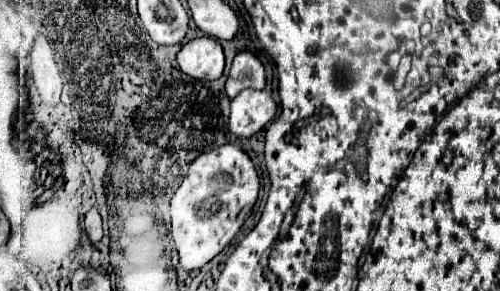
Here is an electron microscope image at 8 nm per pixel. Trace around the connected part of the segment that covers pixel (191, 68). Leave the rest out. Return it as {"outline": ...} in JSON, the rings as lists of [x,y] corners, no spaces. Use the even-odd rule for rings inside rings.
{"outline":[[[198,37],[188,41],[180,49],[178,65],[182,73],[194,79],[214,81],[214,79],[220,79],[224,73],[224,53],[216,39]]]}

